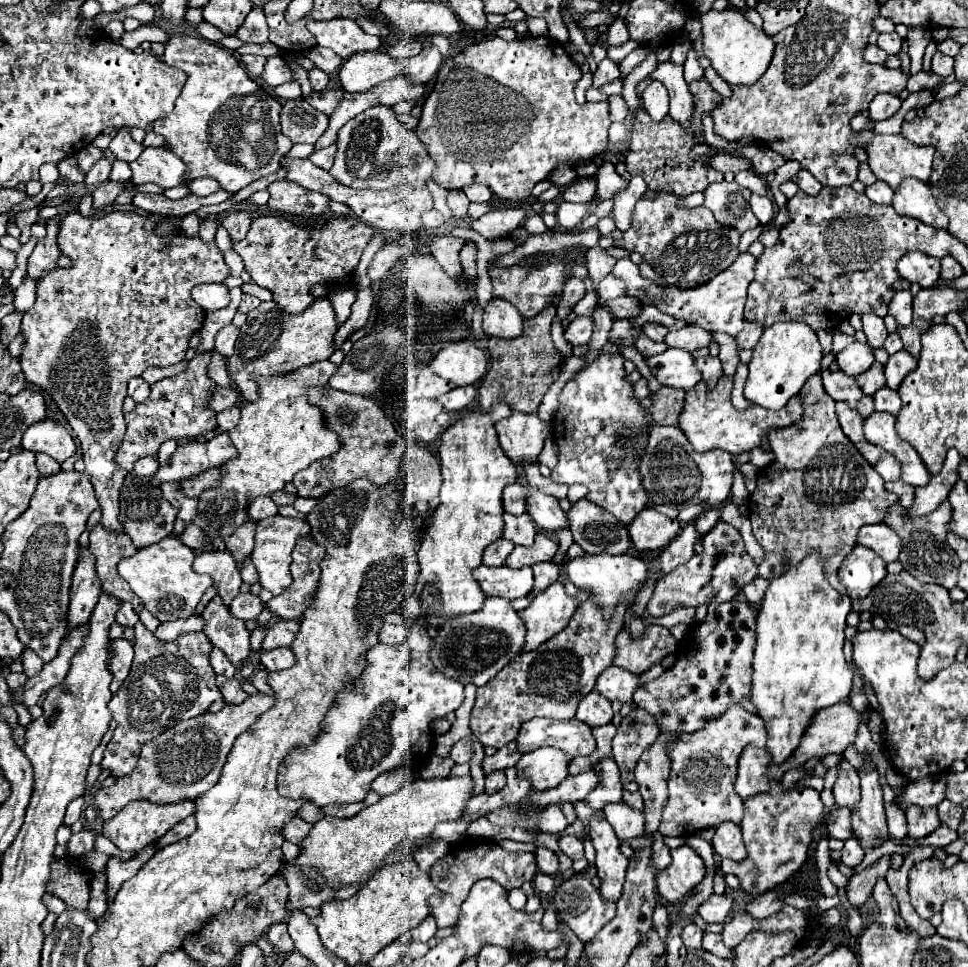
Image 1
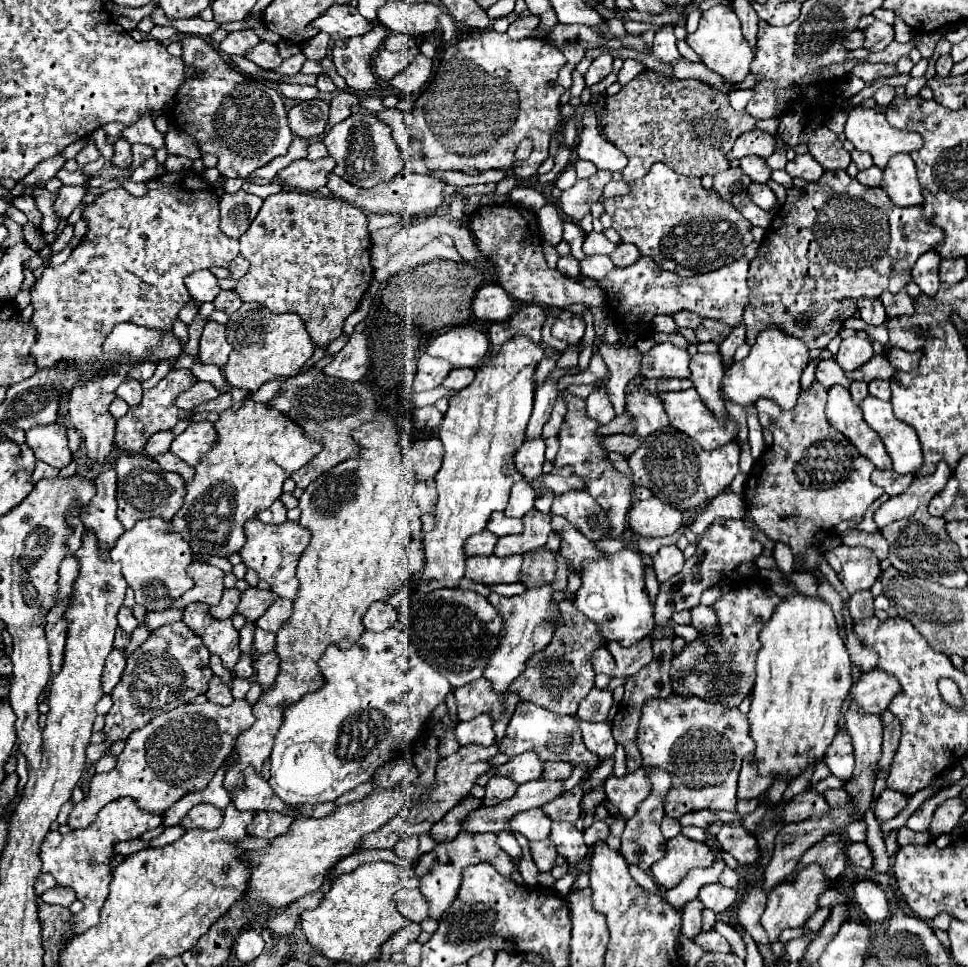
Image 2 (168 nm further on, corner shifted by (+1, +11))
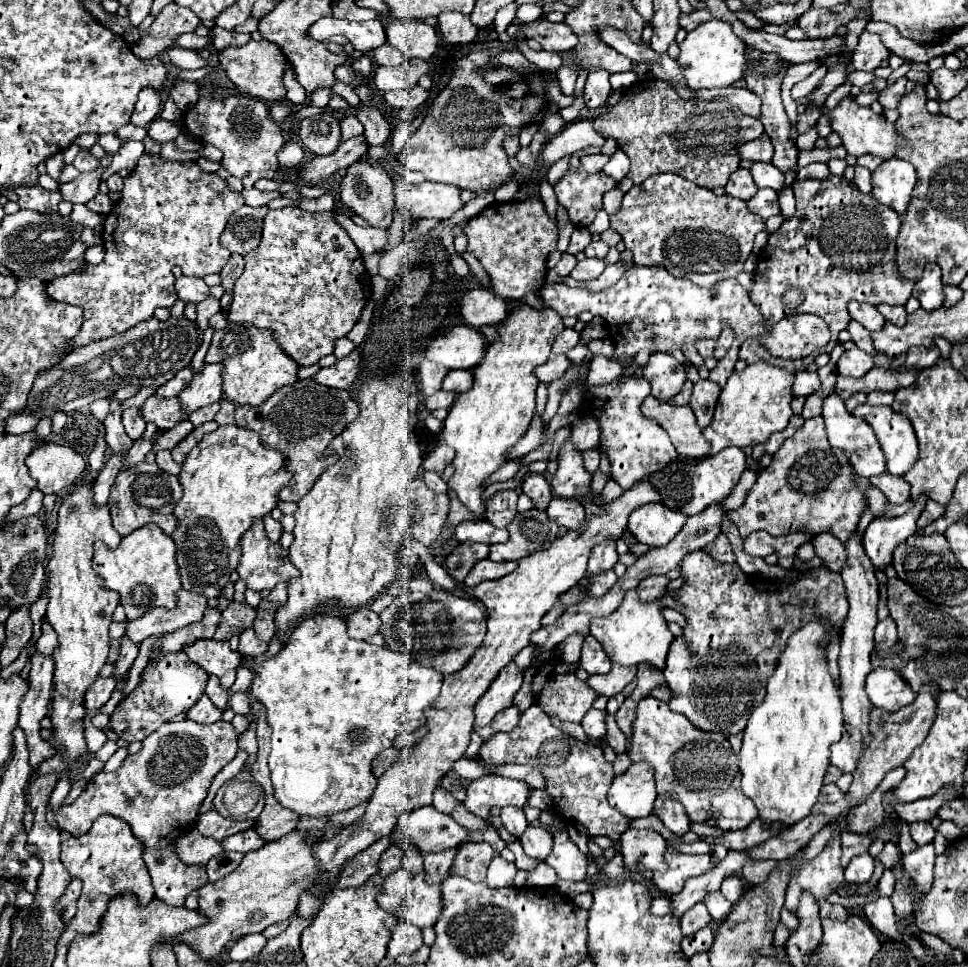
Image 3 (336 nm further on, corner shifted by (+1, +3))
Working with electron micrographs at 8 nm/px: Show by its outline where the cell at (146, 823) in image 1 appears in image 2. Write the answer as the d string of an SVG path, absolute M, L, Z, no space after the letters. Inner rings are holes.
M119 798L115 802L109 802L99 814L97 820L85 828L85 830L71 830L67 834L61 832L49 832L41 844L41 872L51 874L59 886L69 886L75 890L77 900L83 902L83 910L73 916L77 920L77 928L73 928L73 934L81 934L91 926L99 924L99 910L105 902L109 880L113 880L111 874L111 858L115 856L113 846L117 842L139 838L143 832L157 828L163 822L161 816L149 814L141 810L135 800L131 798Z

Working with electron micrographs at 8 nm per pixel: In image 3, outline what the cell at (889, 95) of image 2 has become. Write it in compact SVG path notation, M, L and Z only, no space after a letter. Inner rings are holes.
M899 78L895 84L887 86L883 92L879 92L879 104L883 108L897 108L899 100L903 98L905 94L905 84L907 84L907 78Z

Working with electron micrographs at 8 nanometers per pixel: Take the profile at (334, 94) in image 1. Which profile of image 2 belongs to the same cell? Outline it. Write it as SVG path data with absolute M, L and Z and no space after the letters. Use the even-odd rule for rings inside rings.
M281 84L279 86L279 92L283 98L287 100L309 100L309 98L315 98L317 96L317 88L315 86L299 86L299 84Z

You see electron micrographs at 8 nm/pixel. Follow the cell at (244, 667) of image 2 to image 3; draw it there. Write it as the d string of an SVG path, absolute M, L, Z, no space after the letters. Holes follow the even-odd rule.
M231 692L229 708L231 708L235 714L249 714L249 712L251 712L249 692Z

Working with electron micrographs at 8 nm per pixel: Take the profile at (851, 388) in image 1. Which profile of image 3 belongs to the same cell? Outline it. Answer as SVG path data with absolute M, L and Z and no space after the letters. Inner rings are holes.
M801 370L795 374L795 384L793 384L795 396L811 396L817 390L821 390L821 380L819 380L817 372Z

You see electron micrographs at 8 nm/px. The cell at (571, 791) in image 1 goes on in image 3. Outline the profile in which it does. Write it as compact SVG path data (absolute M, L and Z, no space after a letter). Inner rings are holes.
M433 806L417 808L397 820L401 834L413 842L419 852L441 852L457 848L469 836L469 830L459 826L451 816L437 812Z

